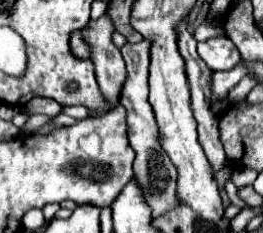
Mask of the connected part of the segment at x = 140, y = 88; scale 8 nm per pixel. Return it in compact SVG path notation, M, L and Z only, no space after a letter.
M141 40L139 44L125 44L121 48L123 60L127 62L127 78L125 84L121 88L121 96L119 102L121 106L127 110L127 134L129 134L129 144L135 150L137 158L133 164L133 170L137 172L137 180L141 184L141 188L145 190L145 198L149 202L149 206L153 208L153 216L159 216L165 210L171 210L177 204L177 196L175 196L175 180L177 180L177 170L171 164L169 156L165 154L165 150L159 146L157 140L157 124L155 124L155 116L151 110L151 104L147 102L147 94L149 94L149 86L147 86L147 68L149 68L149 42Z

